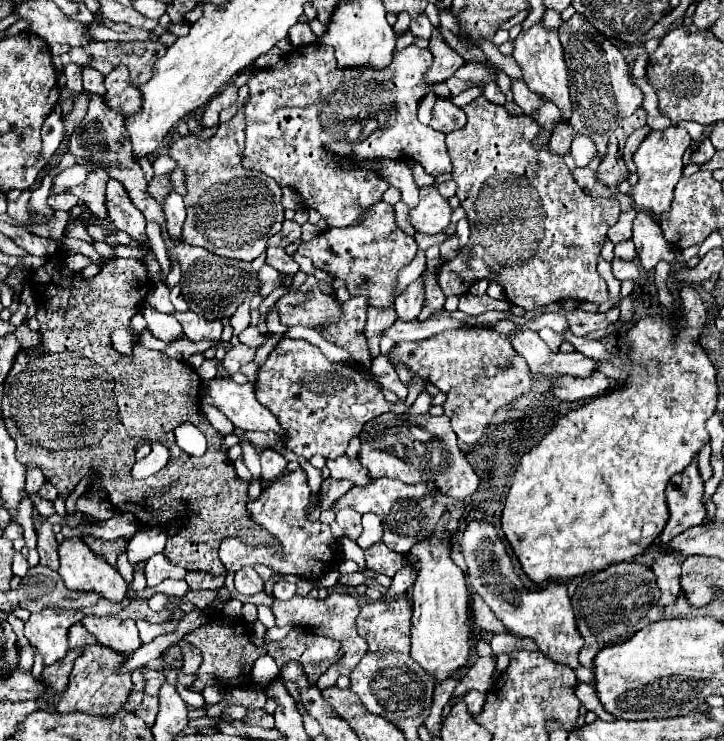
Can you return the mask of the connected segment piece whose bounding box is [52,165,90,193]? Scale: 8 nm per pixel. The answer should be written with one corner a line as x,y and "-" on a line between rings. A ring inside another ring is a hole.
70,167
66,171
62,171
56,179
54,179
54,185
52,185
52,193
64,193
68,187
74,187
74,185
80,185
86,175
90,173
90,167

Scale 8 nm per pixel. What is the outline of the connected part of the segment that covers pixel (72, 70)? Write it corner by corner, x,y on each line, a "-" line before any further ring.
70,63
64,67
64,77
66,77
66,87
70,91
76,91
80,93
82,91
82,75
80,75
80,67

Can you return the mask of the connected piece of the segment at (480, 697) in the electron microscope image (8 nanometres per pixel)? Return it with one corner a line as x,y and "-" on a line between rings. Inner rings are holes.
468,691
464,695
464,701
468,705
468,711
472,715
478,715
482,711
482,707
484,707
484,693
480,693
480,691

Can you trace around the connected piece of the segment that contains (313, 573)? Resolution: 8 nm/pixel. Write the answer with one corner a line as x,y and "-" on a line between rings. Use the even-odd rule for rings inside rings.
302,469
294,473
286,473
280,479
276,479
270,487
266,487
258,499
248,503
248,511
252,519
260,525
264,525
274,537
280,537
280,543
284,547
284,557
271,553
274,549
259,548
246,545
239,539
228,538
220,545
220,561
228,571
238,571
244,565
266,565
276,573
292,573
300,575
306,579
316,579
328,569
328,561
334,557
336,551
336,541
332,539
330,527
314,521
310,523
306,519
306,507
310,503
310,487
308,487
308,477
-
252,551
254,551
252,553

